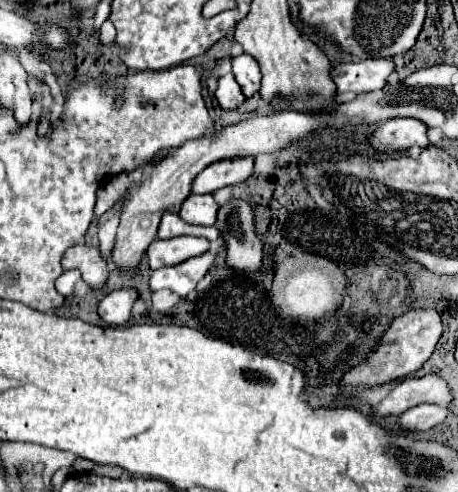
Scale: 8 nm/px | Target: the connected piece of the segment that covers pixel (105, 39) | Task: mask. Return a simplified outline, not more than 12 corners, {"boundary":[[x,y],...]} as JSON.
{"boundary":[[107,19],[101,26],[102,46],[116,47],[116,29]]}

